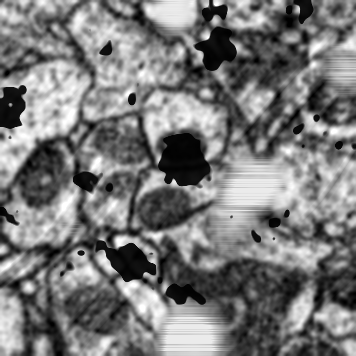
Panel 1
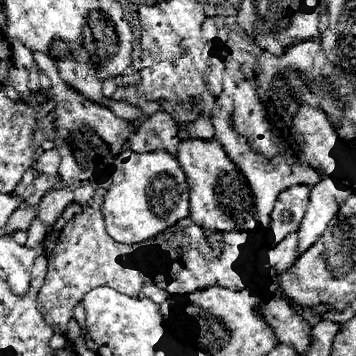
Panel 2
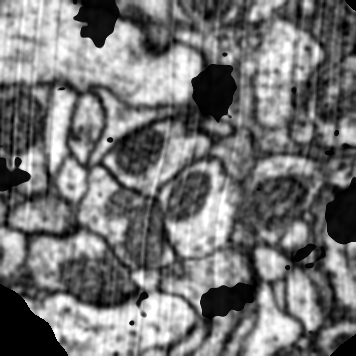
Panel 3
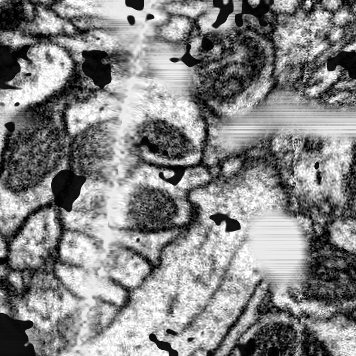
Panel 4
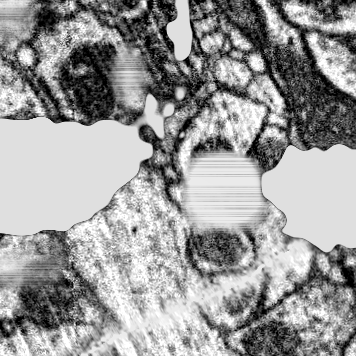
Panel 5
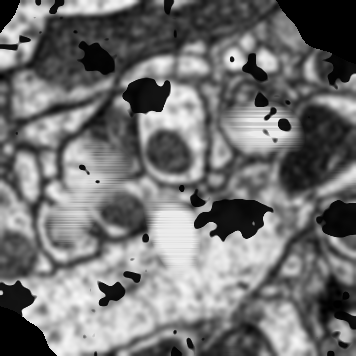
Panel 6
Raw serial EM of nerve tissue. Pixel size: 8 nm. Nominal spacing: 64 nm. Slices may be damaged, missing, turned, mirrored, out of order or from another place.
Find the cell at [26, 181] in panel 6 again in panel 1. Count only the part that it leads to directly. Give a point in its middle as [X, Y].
[150, 306]

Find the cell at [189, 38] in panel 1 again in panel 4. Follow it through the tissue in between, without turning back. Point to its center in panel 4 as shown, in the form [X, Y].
[179, 31]

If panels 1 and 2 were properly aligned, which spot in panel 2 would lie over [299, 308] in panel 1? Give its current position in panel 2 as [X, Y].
[304, 49]

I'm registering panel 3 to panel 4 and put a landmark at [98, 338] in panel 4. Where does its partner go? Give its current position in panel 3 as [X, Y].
[16, 86]

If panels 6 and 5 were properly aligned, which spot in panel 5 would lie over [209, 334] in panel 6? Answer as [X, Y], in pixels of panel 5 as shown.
[80, 295]

